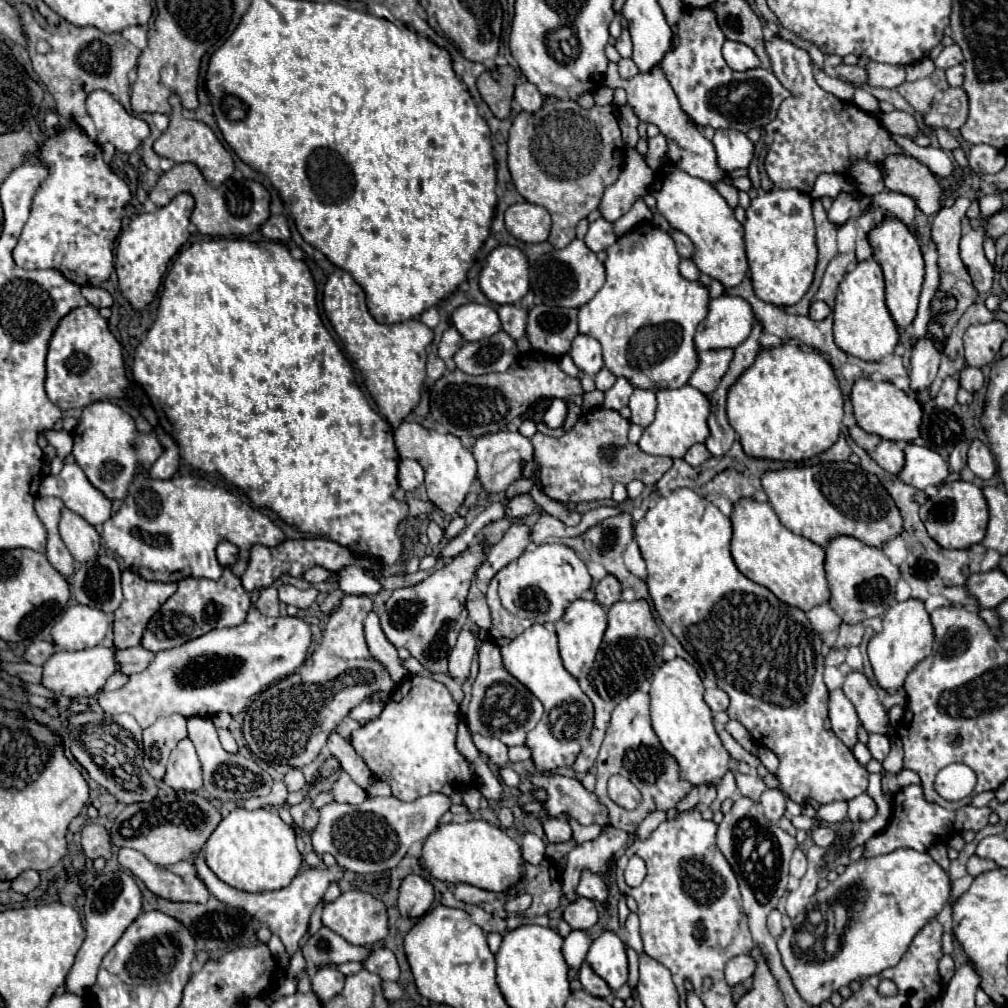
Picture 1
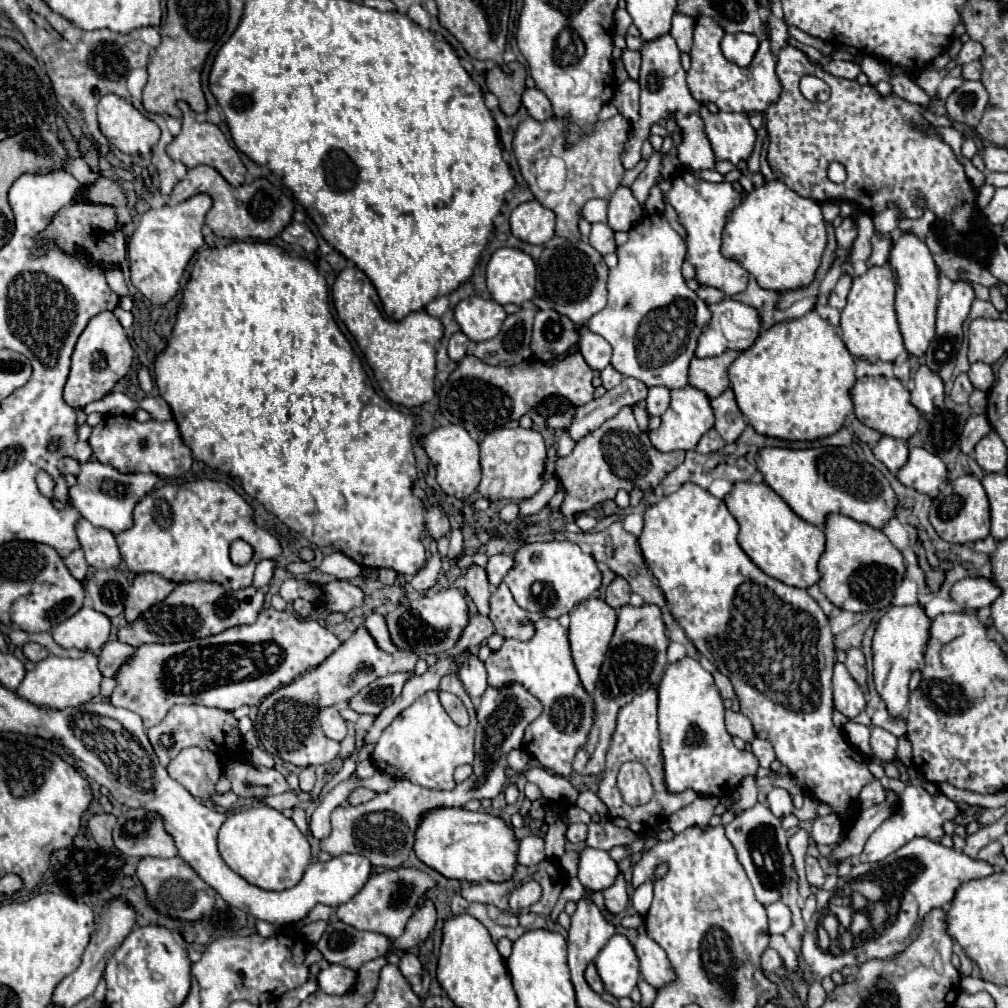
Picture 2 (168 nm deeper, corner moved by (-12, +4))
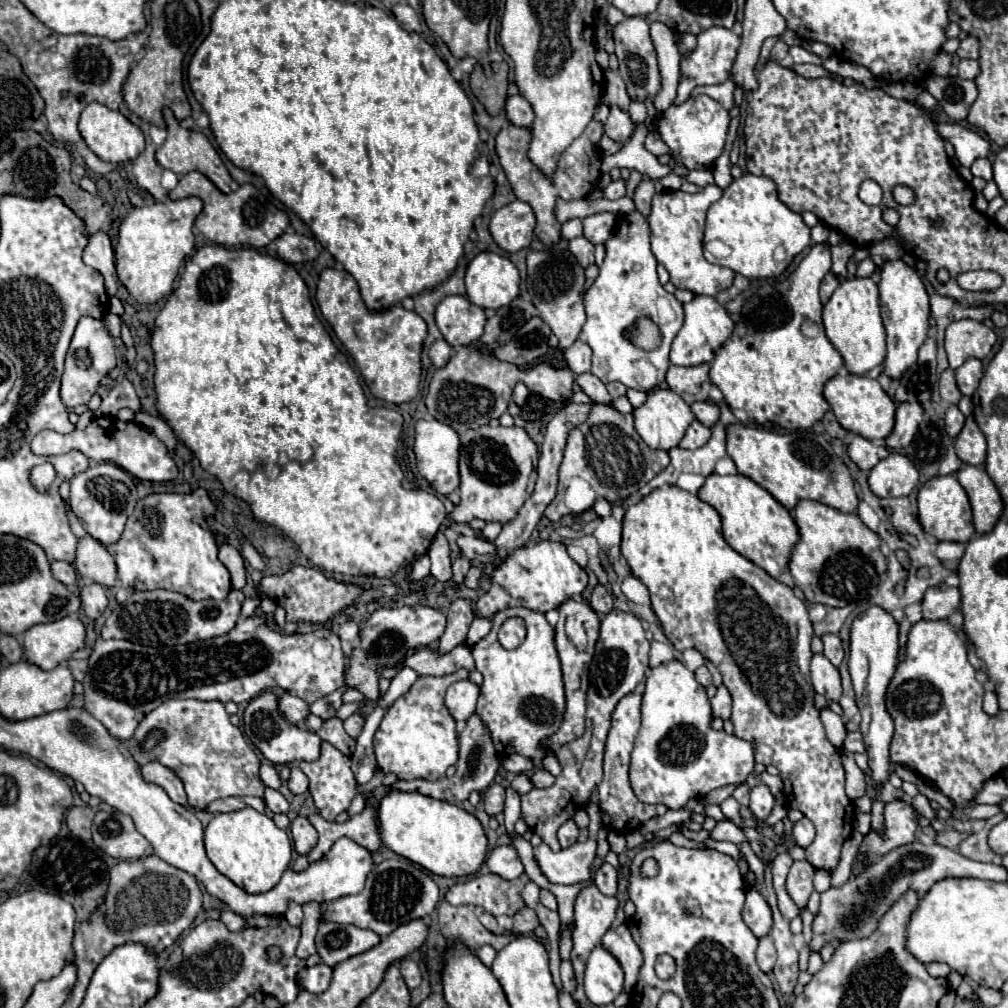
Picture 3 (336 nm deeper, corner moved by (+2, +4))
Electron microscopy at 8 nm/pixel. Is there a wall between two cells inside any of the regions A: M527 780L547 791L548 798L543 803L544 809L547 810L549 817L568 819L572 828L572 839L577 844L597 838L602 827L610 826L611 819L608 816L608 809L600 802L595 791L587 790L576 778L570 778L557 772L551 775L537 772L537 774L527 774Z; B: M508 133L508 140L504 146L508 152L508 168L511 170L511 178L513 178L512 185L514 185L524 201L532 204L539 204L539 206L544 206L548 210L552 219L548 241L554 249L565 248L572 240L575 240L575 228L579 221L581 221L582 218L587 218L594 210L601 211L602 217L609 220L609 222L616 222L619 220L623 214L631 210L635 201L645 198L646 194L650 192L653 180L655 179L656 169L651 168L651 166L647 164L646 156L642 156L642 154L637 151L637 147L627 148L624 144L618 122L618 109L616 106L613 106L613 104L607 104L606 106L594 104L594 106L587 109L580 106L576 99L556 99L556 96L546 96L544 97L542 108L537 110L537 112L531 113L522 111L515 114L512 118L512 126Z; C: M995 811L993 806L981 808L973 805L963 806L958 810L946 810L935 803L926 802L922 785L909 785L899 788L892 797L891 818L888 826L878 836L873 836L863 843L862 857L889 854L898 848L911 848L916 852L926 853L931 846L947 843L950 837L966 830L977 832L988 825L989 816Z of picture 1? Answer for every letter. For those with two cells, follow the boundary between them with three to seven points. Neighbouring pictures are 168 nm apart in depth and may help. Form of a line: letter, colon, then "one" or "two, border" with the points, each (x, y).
A: two, border (567, 818), (572, 817), (582, 825), (597, 824), (602, 826)
B: two, border (627, 148), (625, 150), (624, 163), (618, 177), (602, 193), (598, 209)
C: one

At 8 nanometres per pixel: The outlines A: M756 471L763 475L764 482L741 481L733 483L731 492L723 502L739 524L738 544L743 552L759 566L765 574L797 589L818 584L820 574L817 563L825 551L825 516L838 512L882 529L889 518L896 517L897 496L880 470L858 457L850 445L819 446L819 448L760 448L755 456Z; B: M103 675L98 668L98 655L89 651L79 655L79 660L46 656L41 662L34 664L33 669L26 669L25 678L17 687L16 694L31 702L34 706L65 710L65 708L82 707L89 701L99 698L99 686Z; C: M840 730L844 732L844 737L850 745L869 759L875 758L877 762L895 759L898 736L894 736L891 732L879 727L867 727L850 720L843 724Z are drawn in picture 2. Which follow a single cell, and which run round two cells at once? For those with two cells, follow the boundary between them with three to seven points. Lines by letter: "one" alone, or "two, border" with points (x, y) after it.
A: two, border (763, 483), (766, 483), (803, 519), (823, 529)
B: one
C: two, border (870, 727), (869, 747), (874, 757)

